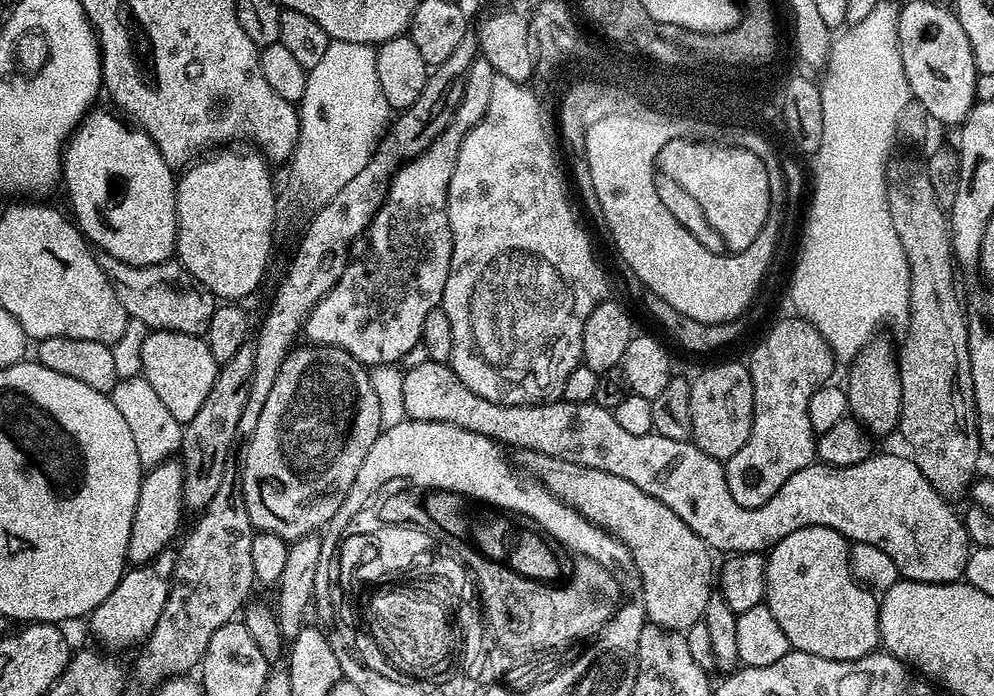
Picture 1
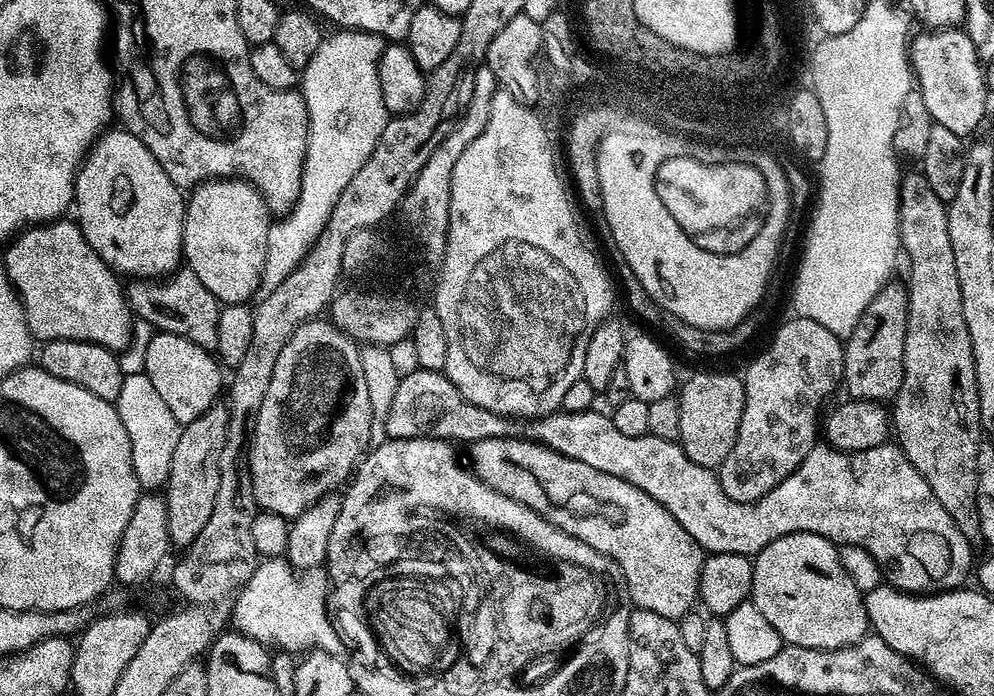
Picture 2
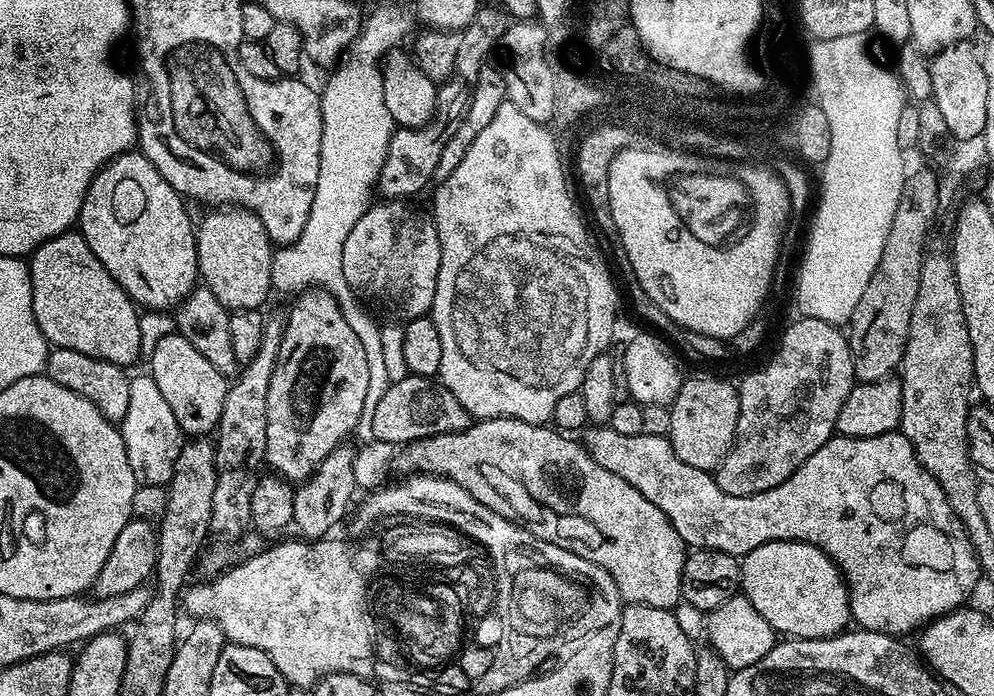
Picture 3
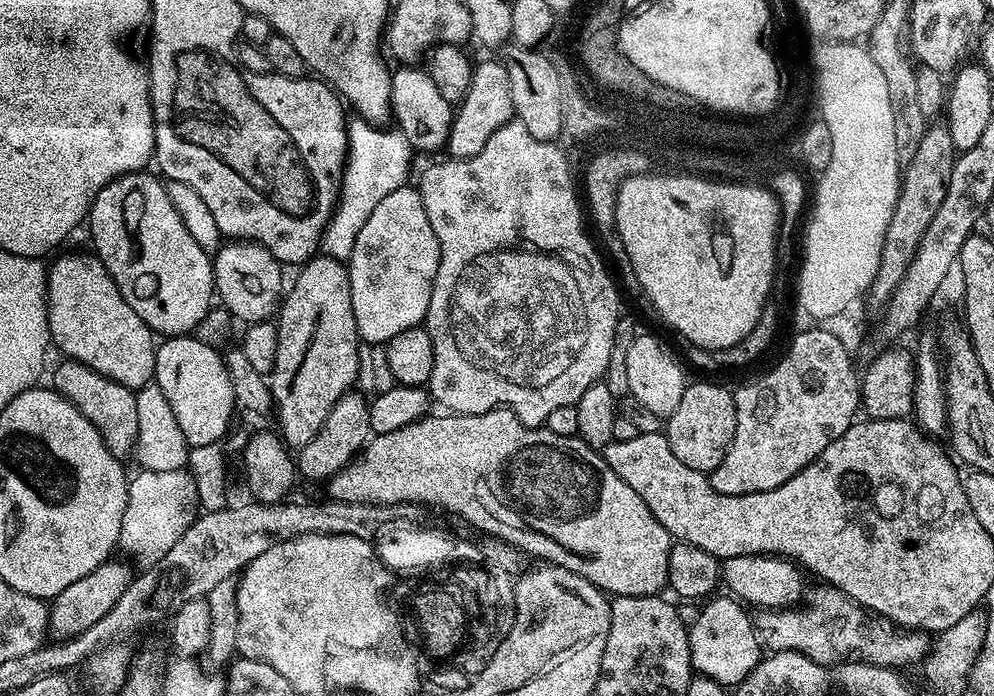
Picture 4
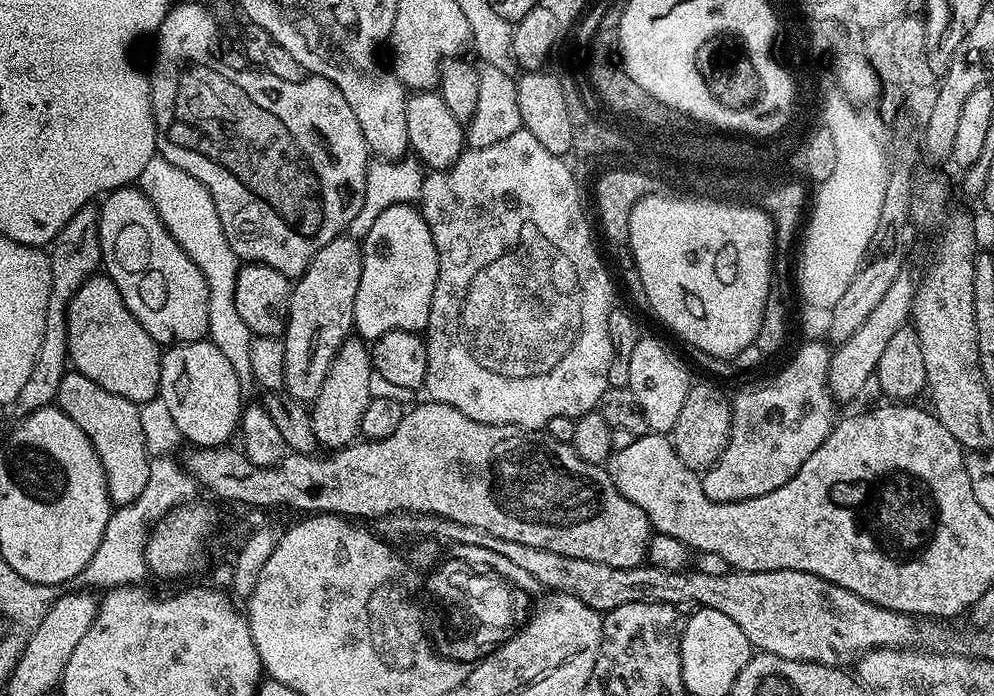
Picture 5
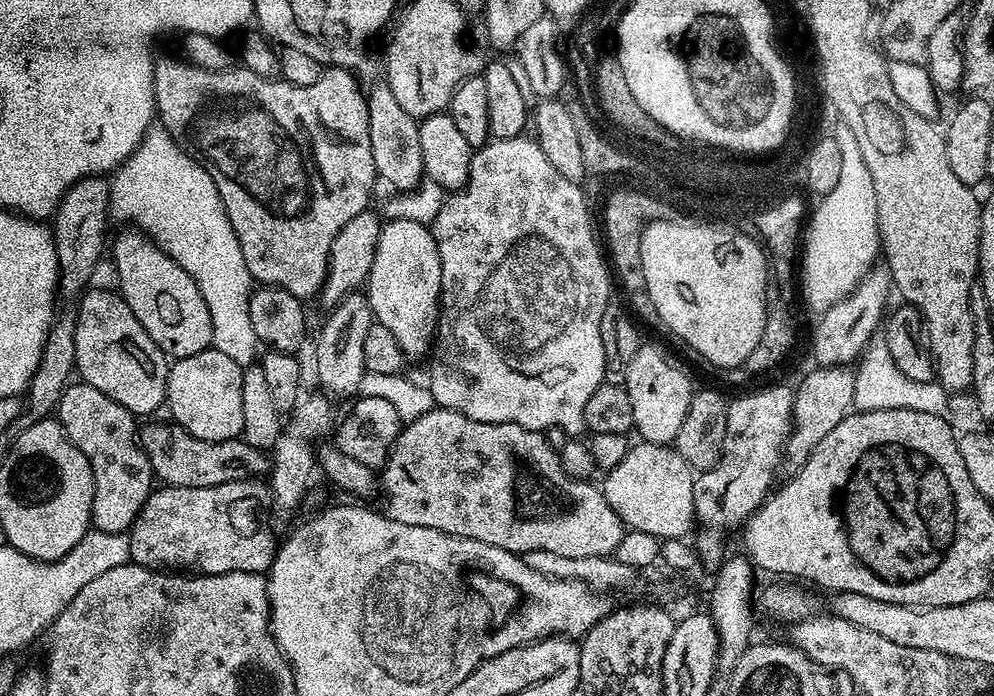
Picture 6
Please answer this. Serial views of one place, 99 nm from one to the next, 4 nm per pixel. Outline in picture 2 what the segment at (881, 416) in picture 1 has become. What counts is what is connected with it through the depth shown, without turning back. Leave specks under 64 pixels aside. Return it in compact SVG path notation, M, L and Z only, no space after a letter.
M889 282L885 284L884 288L882 290L878 290L878 294L872 301L870 302L870 306L866 306L866 310L862 314L862 318L858 318L858 326L854 326L854 330L851 332L851 334L846 338L846 343L844 344L844 378L842 381L842 388L843 391L848 391L849 393L847 394L851 399L854 400L874 400L877 402L888 402L895 397L895 394L897 390L902 386L902 374L904 373L904 351L906 350L906 318L908 317L908 290L907 287L903 283L896 284L897 282Z

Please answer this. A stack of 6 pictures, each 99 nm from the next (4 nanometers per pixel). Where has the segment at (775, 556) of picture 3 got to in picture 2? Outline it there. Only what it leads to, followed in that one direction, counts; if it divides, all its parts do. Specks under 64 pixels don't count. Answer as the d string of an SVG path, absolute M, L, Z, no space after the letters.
M795 532L786 534L756 553L752 560L752 595L750 602L758 606L758 611L766 617L766 622L778 630L781 641L794 648L817 648L818 650L838 650L847 644L857 644L869 635L870 625L864 592L852 581L850 573L840 561L841 549L832 541L818 534Z

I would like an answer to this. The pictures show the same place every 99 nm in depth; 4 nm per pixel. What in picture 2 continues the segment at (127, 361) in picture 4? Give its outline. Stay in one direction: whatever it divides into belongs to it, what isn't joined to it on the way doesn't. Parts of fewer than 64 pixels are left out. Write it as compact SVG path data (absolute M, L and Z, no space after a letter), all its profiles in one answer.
M61 218L47 224L29 226L7 245L2 266L10 278L12 287L24 308L24 317L37 341L77 340L94 342L120 354L131 341L134 313L128 306L128 298L122 280L108 267L99 254L86 242L79 223Z

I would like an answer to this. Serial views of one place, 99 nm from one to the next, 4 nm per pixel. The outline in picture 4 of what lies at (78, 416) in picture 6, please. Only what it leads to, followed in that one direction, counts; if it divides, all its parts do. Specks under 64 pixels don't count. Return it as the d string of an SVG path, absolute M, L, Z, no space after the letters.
M61 359L61 364L52 372L51 387L62 398L66 398L75 406L102 434L110 454L121 458L131 457L136 450L138 438L138 402L133 389L122 386L102 374L98 370L90 370L77 360Z

